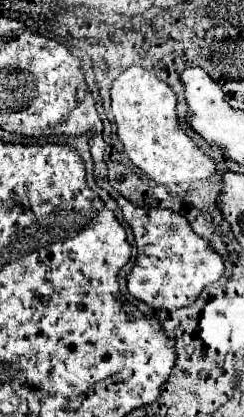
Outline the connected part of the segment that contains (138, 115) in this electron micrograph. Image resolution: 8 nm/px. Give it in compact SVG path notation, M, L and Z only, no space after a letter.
M133 66L125 70L111 88L111 110L117 122L117 136L129 160L157 184L181 184L205 180L215 172L211 162L195 142L177 126L177 98L171 88L147 70Z

